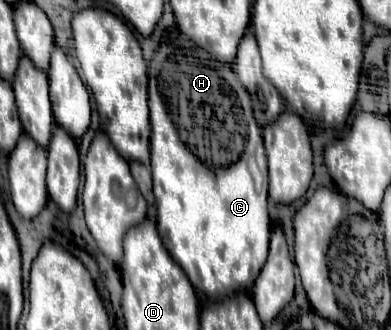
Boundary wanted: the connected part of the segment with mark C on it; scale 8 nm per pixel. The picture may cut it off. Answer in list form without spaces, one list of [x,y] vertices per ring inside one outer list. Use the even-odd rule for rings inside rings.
[[[154,56],[148,67],[148,96],[151,120],[151,170],[153,170],[153,194],[157,204],[157,230],[159,236],[169,250],[169,254],[181,264],[185,274],[197,292],[205,296],[231,294],[237,290],[249,292],[253,280],[261,272],[267,254],[269,254],[269,238],[271,238],[271,220],[268,210],[268,167],[265,151],[265,164],[257,164],[255,158],[239,160],[227,170],[219,170],[221,174],[209,170],[177,136],[175,124],[169,120],[169,112],[165,112],[165,102],[157,90],[157,56]],[[265,176],[265,186],[257,190],[257,182]]]

